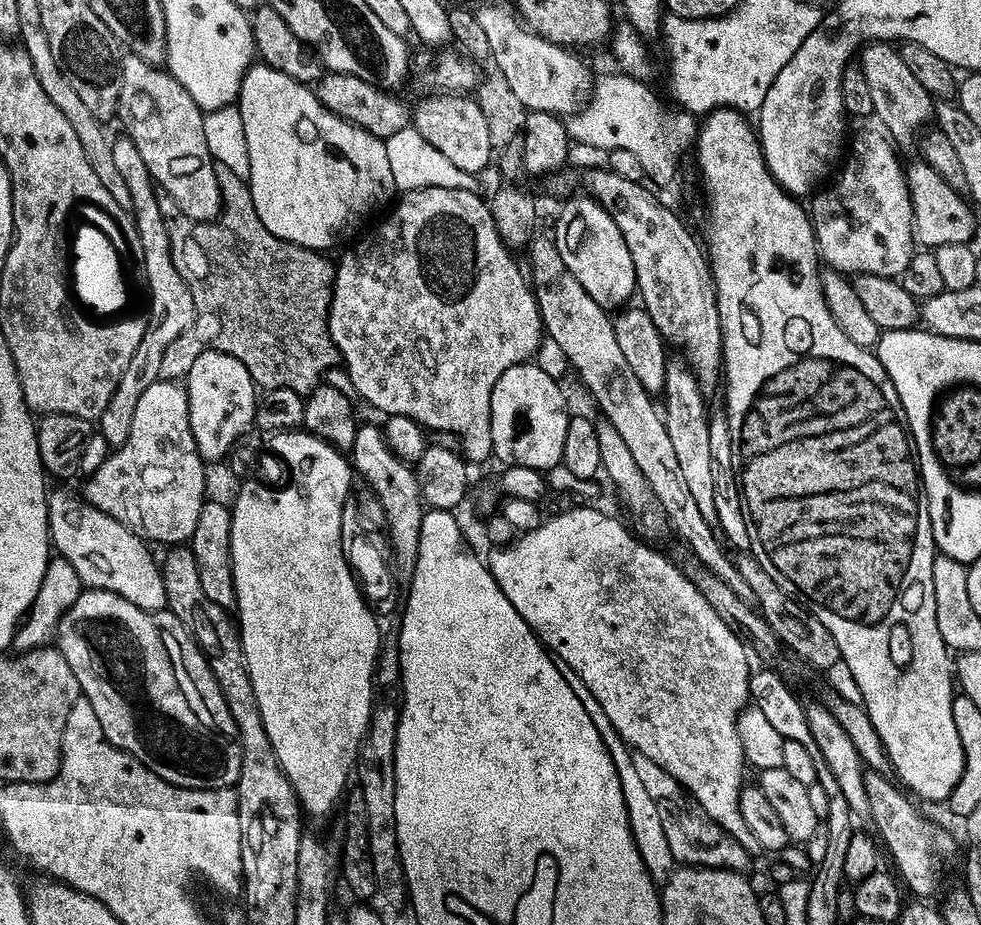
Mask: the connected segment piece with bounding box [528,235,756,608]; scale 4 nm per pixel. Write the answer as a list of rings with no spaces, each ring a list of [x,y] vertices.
[[[551,235],[540,236],[529,246],[528,260],[532,263],[530,287],[536,293],[536,305],[547,339],[552,339],[560,347],[561,354],[572,363],[573,370],[580,375],[589,394],[604,411],[601,412],[603,419],[609,420],[614,430],[618,430],[619,436],[626,441],[630,455],[634,457],[634,462],[638,462],[638,470],[642,470],[642,478],[650,482],[650,490],[654,490],[654,498],[658,498],[662,506],[665,521],[671,527],[672,524],[676,527],[677,534],[692,547],[693,554],[708,567],[710,575],[717,576],[729,588],[732,596],[742,598],[746,606],[756,608],[754,589],[746,582],[746,578],[742,578],[742,574],[738,574],[735,559],[720,549],[721,541],[713,525],[702,518],[694,497],[682,479],[682,470],[678,466],[678,457],[674,454],[661,409],[657,401],[656,404],[652,401],[655,399],[642,386],[634,370],[630,370],[630,362],[626,362],[626,354],[622,354],[618,346],[613,317],[602,306],[598,306],[598,302],[594,302],[582,288],[582,282],[574,278],[566,262],[562,262],[562,253]]]

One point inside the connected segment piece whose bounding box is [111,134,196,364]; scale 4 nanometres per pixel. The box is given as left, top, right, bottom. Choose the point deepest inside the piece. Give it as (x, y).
(172, 311)

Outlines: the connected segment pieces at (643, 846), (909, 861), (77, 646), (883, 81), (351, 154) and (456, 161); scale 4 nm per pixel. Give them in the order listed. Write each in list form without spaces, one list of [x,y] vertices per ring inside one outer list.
[[[601,719],[599,721],[598,734],[604,744],[603,757],[605,761],[611,762],[614,770],[618,770],[618,782],[622,784],[622,798],[626,802],[626,814],[630,822],[630,830],[636,843],[636,849],[640,852],[642,862],[649,874],[652,875],[653,881],[663,882],[669,880],[674,871],[674,861],[666,842],[665,831],[661,827],[661,818],[658,815],[655,800],[649,797],[648,791],[645,791],[642,781],[638,779],[638,774],[634,771],[632,752],[628,745],[621,740],[619,734],[612,729],[609,720]]]
[[[868,770],[864,773],[864,782],[867,801],[870,802],[871,825],[875,825],[877,830],[880,831],[881,837],[879,836],[879,839],[886,848],[888,846],[892,858],[896,862],[897,868],[900,870],[900,872],[898,871],[899,877],[902,880],[904,878],[905,881],[903,880],[903,883],[906,885],[906,888],[906,883],[908,883],[909,890],[916,892],[912,894],[920,898],[932,898],[928,896],[934,895],[936,887],[940,884],[940,863],[943,862],[944,856],[950,855],[951,852],[955,850],[955,842],[952,841],[942,829],[935,828],[935,826],[911,804],[913,801],[910,799],[909,793],[897,787],[889,777]]]
[[[89,588],[81,591],[78,602],[74,602],[74,606],[70,606],[68,613],[61,618],[60,625],[56,627],[54,644],[59,648],[62,658],[70,662],[70,670],[74,670],[74,678],[78,678],[83,699],[88,700],[90,706],[94,706],[94,714],[98,714],[98,722],[102,722],[102,734],[106,734],[106,738],[115,748],[121,748],[123,752],[145,764],[154,774],[158,774],[158,778],[170,782],[175,788],[214,790],[215,788],[231,788],[236,785],[242,766],[242,746],[240,735],[234,726],[234,718],[226,706],[226,698],[222,698],[222,690],[210,670],[207,655],[193,640],[192,635],[184,629],[182,622],[173,612],[167,610],[147,612],[134,606],[134,602],[126,602],[126,598],[118,594]]]
[[[865,43],[858,52],[858,66],[862,70],[862,78],[866,78],[866,87],[870,90],[875,119],[880,119],[888,127],[887,135],[901,149],[910,147],[916,136],[916,128],[923,129],[923,124],[933,119],[934,97],[926,91],[922,82],[918,82],[918,78],[914,78],[912,71],[906,67],[906,62],[902,62],[899,47],[891,43]]]
[[[263,62],[253,63],[240,83],[238,107],[242,114],[242,130],[246,130],[246,150],[250,154],[250,174],[246,183],[249,190],[252,191],[254,210],[258,210],[258,218],[262,218],[262,226],[266,226],[266,230],[270,230],[270,234],[295,244],[301,244],[303,248],[328,250],[324,248],[330,247],[332,240],[336,240],[340,236],[340,232],[336,228],[344,228],[347,224],[362,223],[379,204],[386,203],[388,199],[391,201],[397,195],[398,189],[394,182],[393,171],[390,170],[389,159],[386,158],[385,141],[354,126],[338,114],[326,110],[326,106],[322,106],[322,102],[316,97],[315,91],[309,85],[300,84],[294,78],[290,78],[290,74],[282,74],[282,70],[274,70],[269,64]]]
[[[428,94],[428,97],[414,108],[414,127],[426,142],[440,150],[458,170],[477,175],[482,173],[491,156],[491,160],[493,159],[494,151],[490,144],[486,118],[483,117],[477,101],[467,95]]]

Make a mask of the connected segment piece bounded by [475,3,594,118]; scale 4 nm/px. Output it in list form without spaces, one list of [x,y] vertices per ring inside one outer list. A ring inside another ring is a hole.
[[[511,3],[484,4],[477,7],[475,13],[490,42],[491,63],[506,78],[507,85],[524,109],[567,118],[588,103],[594,89],[594,75],[584,65],[583,58],[576,56],[580,54],[562,44],[551,44],[525,26]]]

